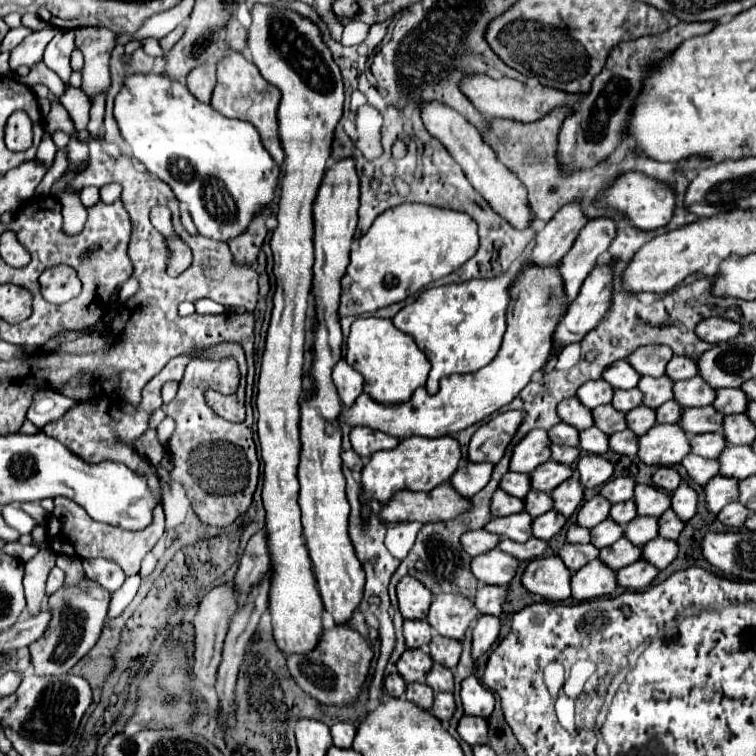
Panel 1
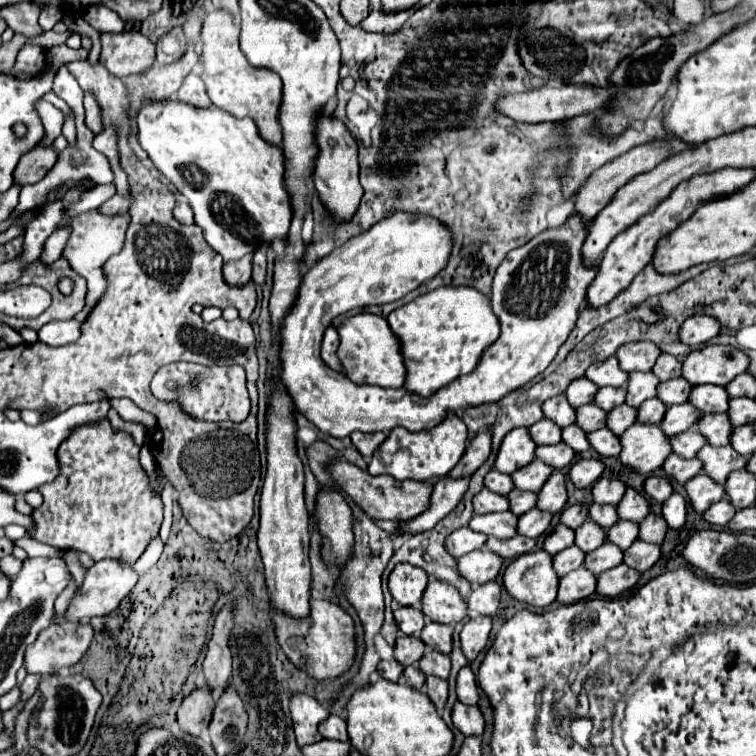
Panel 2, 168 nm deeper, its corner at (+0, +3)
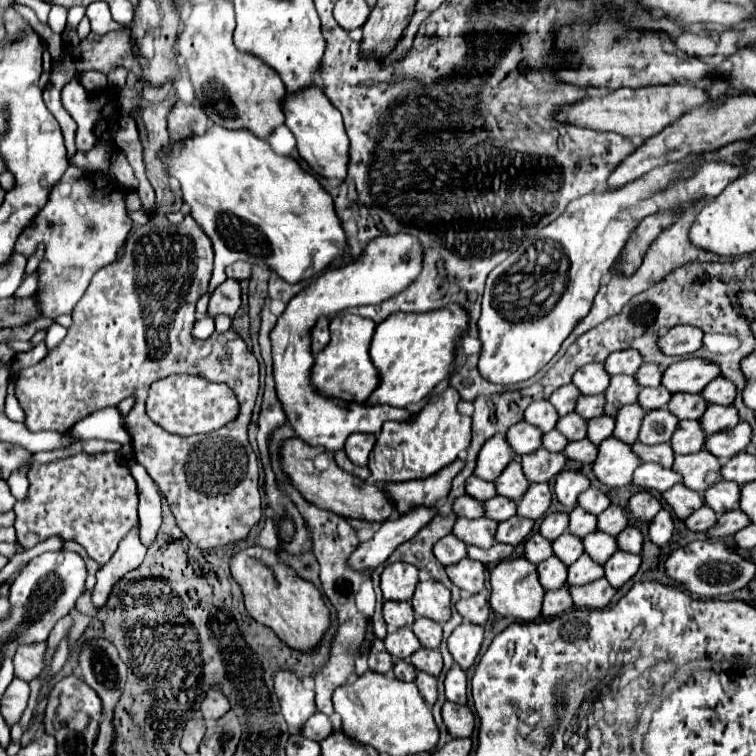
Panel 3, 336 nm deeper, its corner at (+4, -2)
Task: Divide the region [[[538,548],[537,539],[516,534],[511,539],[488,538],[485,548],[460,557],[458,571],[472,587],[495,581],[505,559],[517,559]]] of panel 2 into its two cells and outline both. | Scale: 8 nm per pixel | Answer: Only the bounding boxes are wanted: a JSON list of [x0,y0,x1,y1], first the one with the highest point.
[[485,534,538,559],[458,548,504,587]]

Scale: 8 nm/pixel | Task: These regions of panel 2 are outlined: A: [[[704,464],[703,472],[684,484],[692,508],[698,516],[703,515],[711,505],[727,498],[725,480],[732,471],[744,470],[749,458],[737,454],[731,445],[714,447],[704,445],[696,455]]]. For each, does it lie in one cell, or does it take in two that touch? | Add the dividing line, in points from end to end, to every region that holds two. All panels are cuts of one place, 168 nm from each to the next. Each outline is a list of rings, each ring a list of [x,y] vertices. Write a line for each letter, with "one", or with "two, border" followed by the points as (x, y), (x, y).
A: two, border (703, 472), (715, 482), (724, 485)

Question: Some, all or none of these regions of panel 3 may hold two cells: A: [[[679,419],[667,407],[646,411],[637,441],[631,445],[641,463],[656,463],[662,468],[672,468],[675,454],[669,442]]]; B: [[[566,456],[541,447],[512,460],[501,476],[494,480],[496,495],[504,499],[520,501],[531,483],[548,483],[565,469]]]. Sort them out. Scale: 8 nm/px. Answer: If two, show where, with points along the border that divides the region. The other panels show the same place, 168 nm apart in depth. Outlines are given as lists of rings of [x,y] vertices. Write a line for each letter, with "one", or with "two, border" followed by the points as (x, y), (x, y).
A: two, border (637, 441), (645, 444), (668, 443)
B: two, border (520, 458), (520, 467), (523, 475), (530, 483)

